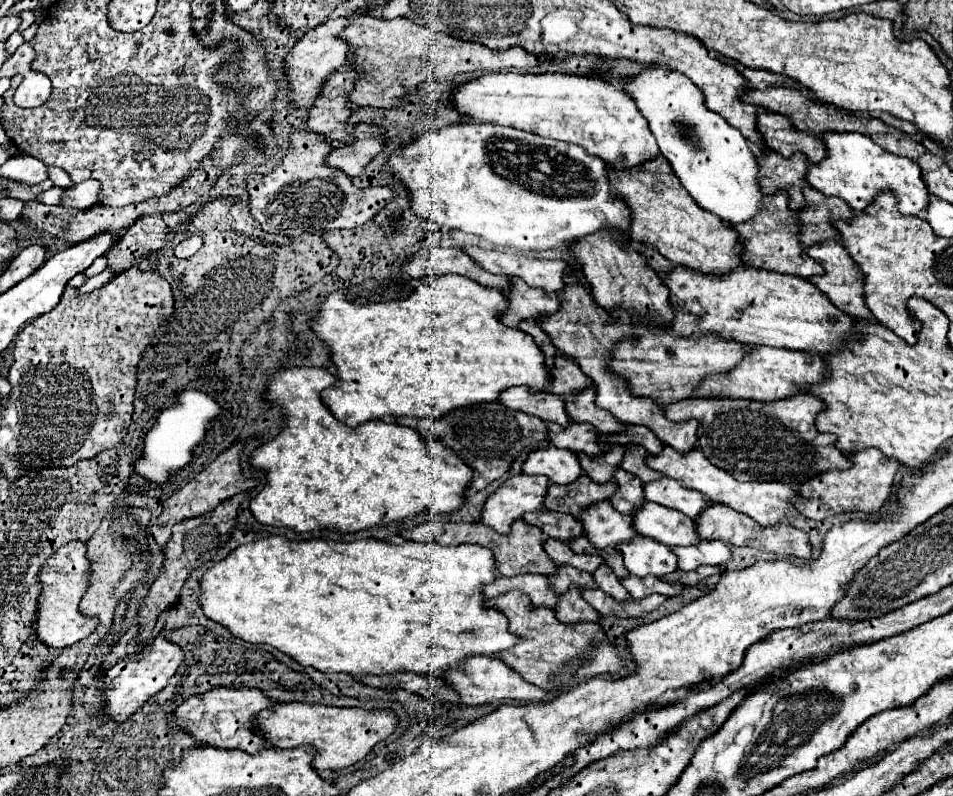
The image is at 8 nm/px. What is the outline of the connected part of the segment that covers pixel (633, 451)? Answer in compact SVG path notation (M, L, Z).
M626 445L626 453L624 453L624 459L622 459L620 467L624 471L630 471L632 475L640 477L644 483L656 481L656 479L662 477L658 471L654 471L646 465L646 449L640 447L640 445Z

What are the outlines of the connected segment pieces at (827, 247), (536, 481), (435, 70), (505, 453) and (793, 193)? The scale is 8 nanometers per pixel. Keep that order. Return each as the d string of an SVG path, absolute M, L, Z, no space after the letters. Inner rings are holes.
M824 241L824 243L818 243L818 245L810 245L810 247L806 247L806 253L824 267L824 275L810 277L810 283L814 283L830 299L832 305L836 305L846 315L860 317L860 319L864 319L864 317L874 319L874 317L870 317L870 311L868 311L866 303L864 303L864 297L862 297L860 271L854 265L854 261L850 259L850 255L846 253L846 249L838 241Z
M516 475L506 479L484 503L480 521L498 533L508 533L510 525L528 511L540 511L548 489L548 479L536 475Z
M358 15L348 27L344 27L338 37L350 45L348 63L356 67L356 71L360 71L354 89L348 93L348 101L358 107L394 107L406 93L414 91L430 77L452 79L458 73L500 73L528 69L536 65L536 55L528 55L520 47L512 47L506 51L490 51L486 47L480 47L478 43L466 43L456 37L416 25L404 17L386 21L370 15Z
M478 403L468 407L458 407L440 419L416 419L416 417L398 417L396 423L404 427L412 427L430 443L442 443L452 449L468 467L474 469L472 481L468 483L470 489L482 491L488 483L500 479L508 469L510 463L530 447L538 447L546 441L546 425L542 419L534 415L514 411L504 407L502 403Z
M768 151L764 155L756 157L758 163L758 181L764 193L776 193L778 189L784 189L788 193L788 207L800 209L804 207L802 187L804 187L804 175L808 161L802 153L794 153L792 157L780 157L774 151Z

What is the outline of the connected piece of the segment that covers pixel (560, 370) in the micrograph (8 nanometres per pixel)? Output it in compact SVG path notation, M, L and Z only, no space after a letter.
M556 357L554 365L550 369L550 385L548 391L556 395L570 395L570 393L580 393L580 389L590 387L590 379L582 373L580 365L572 359L566 357Z

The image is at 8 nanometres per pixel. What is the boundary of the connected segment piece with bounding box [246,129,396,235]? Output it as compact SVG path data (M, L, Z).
M292 129L290 147L286 149L286 155L280 161L280 165L268 175L250 173L246 177L246 189L250 195L248 207L252 217L262 225L264 231L272 233L274 227L280 225L282 209L284 209L284 235L360 227L368 223L392 197L396 197L390 187L372 187L372 189L354 187L348 175L324 163L330 151L332 147L328 147L324 139L308 135L308 131Z

